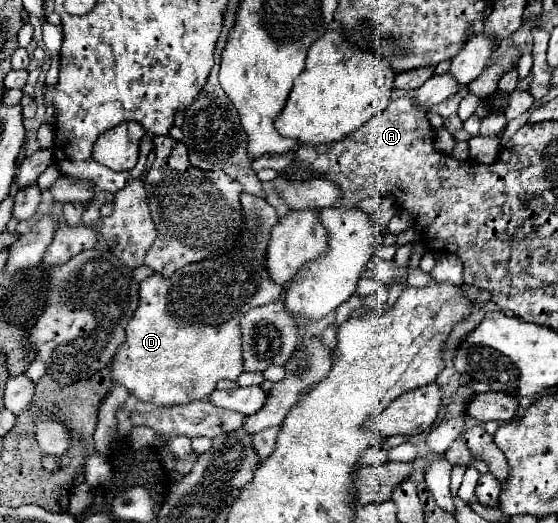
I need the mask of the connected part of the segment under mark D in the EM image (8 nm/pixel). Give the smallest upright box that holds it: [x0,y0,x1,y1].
[111,193,283,405]

